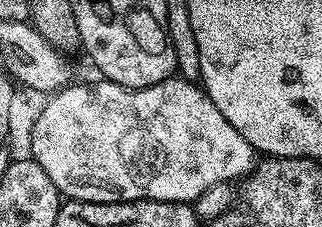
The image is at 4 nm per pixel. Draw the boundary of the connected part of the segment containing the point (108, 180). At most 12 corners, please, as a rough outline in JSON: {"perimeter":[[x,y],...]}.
{"perimeter":[[69,84],[30,156],[74,202],[192,204],[258,161],[199,85]]}

